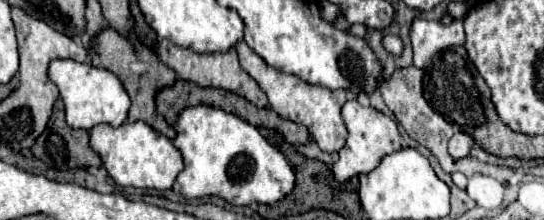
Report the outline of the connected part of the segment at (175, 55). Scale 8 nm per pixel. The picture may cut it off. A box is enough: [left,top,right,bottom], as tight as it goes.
[157,39,267,107]

